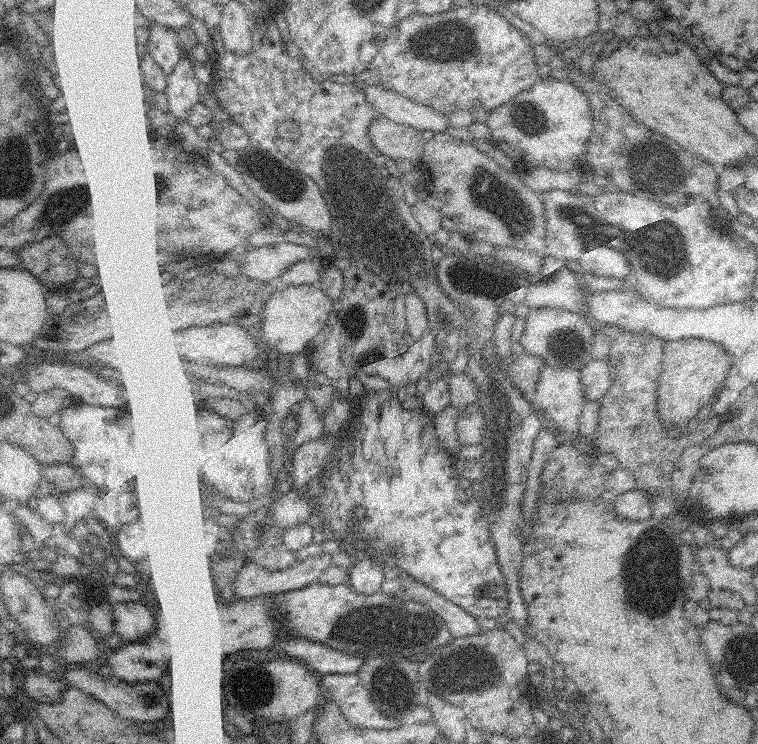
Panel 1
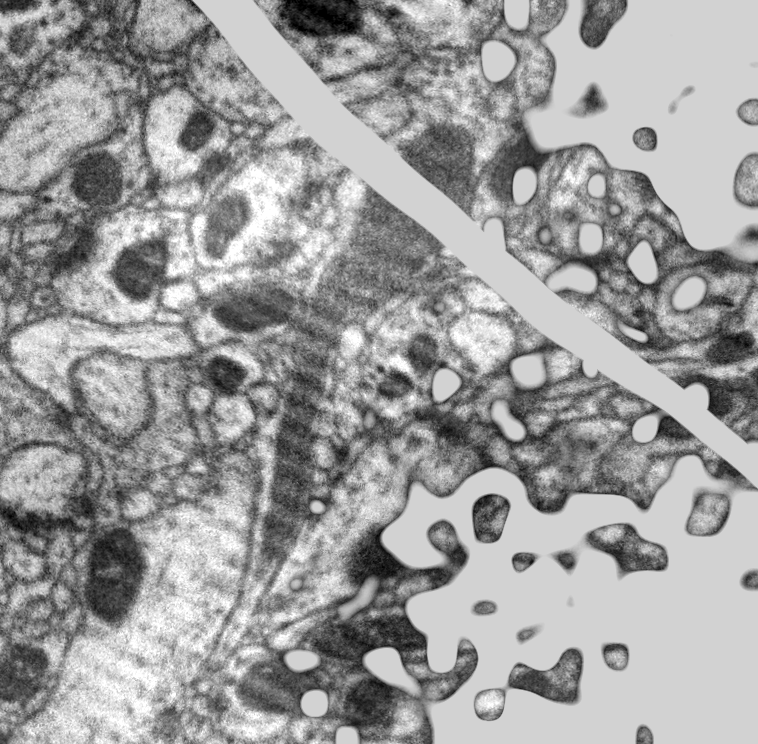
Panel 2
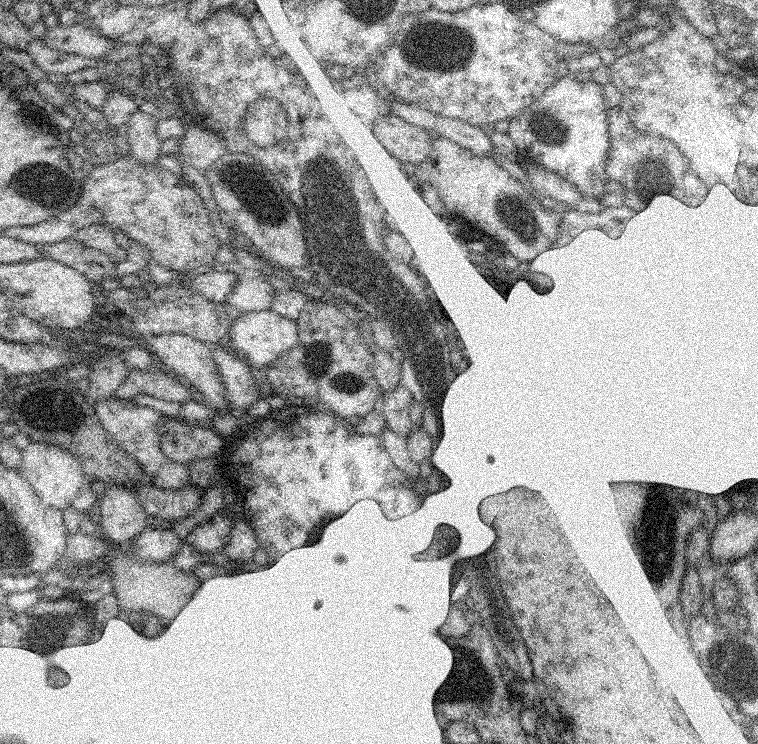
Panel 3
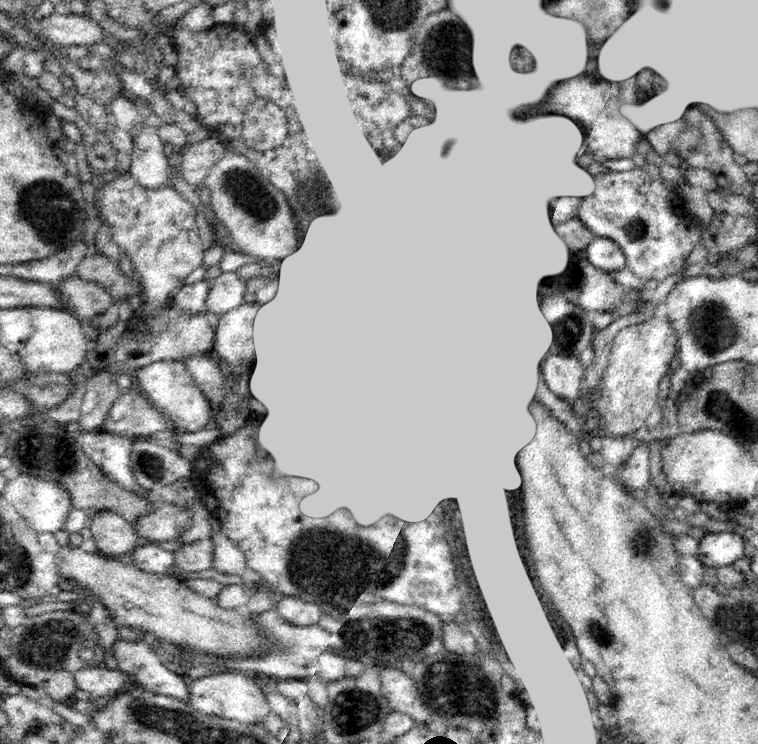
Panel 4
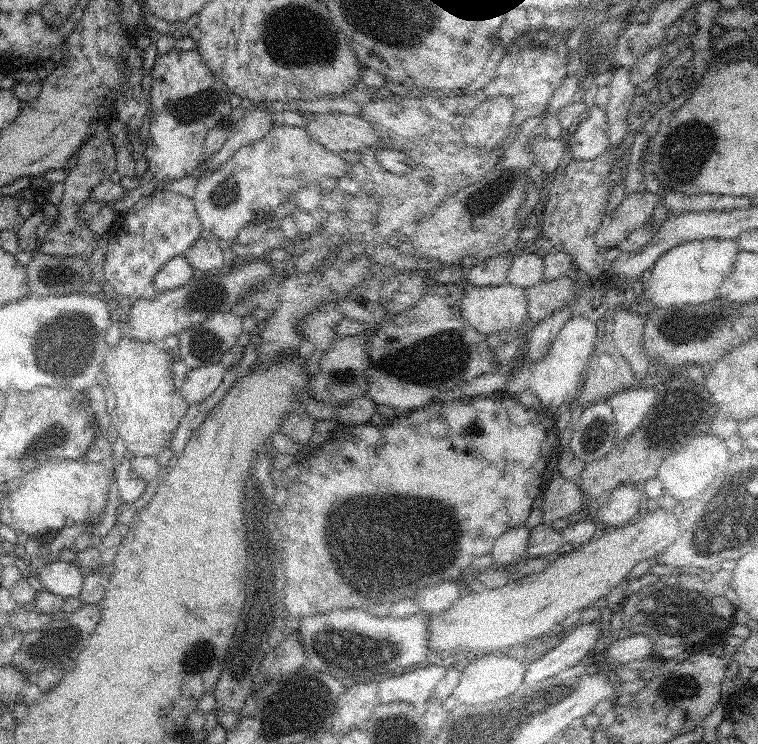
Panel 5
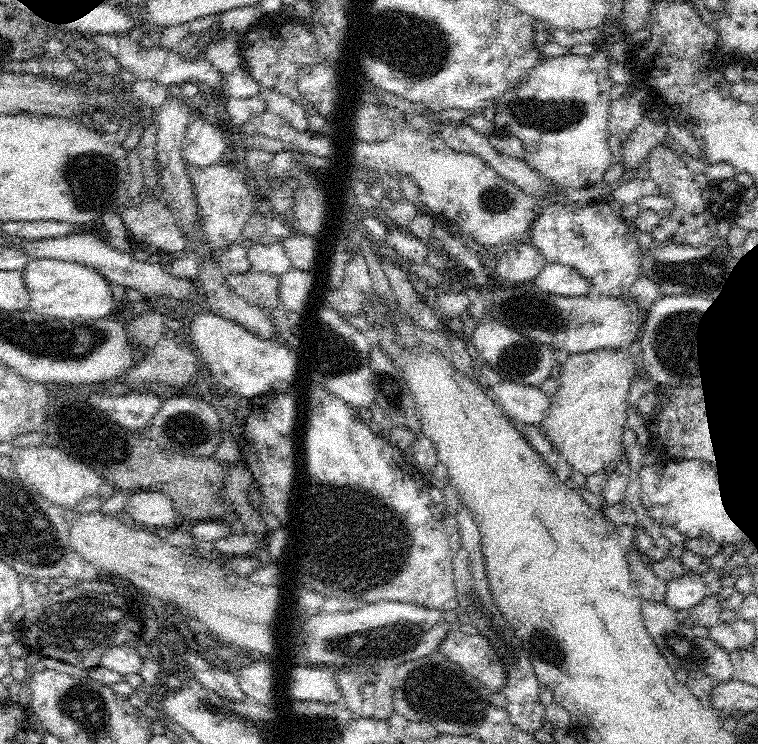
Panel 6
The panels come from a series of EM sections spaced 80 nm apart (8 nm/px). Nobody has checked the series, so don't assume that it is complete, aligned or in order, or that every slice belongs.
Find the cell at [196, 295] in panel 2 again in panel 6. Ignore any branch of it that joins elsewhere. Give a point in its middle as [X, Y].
[556, 279]

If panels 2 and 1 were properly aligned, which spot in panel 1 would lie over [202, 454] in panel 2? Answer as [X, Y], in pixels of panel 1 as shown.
[590, 441]

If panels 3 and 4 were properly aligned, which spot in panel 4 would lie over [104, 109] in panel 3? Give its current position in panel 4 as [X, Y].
[108, 106]

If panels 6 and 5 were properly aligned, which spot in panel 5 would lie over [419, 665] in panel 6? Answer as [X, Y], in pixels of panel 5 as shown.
[314, 679]

